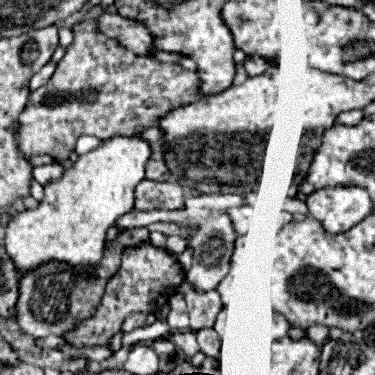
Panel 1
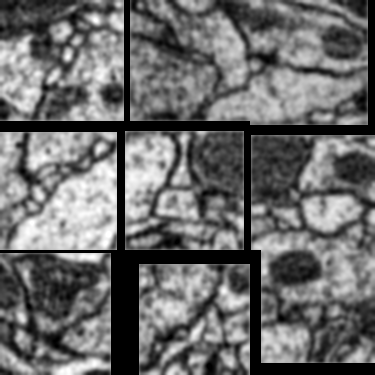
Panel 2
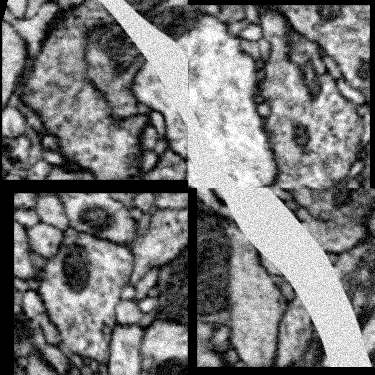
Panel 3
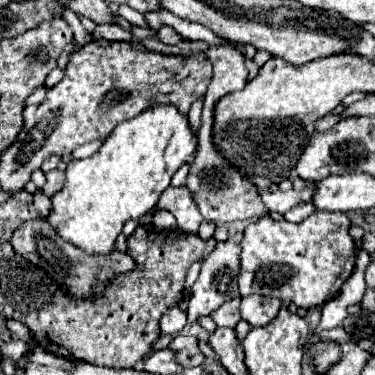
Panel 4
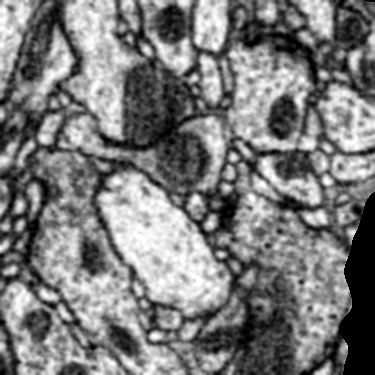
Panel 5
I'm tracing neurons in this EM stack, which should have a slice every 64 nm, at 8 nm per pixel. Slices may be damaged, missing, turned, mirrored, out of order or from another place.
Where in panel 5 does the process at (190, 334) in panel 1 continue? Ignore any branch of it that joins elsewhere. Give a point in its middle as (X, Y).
(345, 167)

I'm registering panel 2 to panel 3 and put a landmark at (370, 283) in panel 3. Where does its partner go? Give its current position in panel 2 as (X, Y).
(255, 10)

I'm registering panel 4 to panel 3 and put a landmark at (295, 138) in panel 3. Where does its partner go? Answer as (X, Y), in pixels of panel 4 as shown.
(119, 101)

